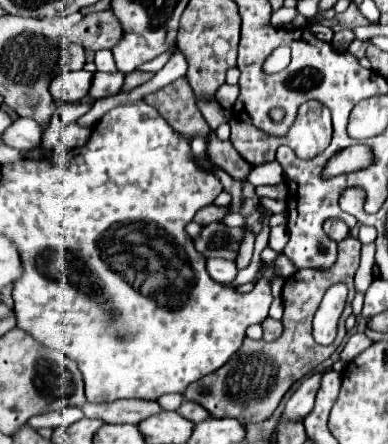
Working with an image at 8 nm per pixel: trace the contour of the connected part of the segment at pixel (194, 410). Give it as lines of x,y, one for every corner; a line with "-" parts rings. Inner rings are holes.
183,402
177,412
181,416
185,416
187,420
191,420
191,422
201,422
201,420
205,420
209,416
209,412
203,406
195,404
195,402

